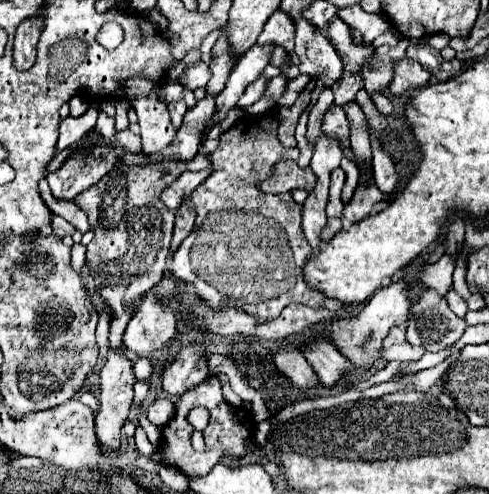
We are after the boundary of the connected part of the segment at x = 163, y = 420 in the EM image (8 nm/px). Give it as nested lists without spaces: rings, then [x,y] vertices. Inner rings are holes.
[[[170,397],[156,398],[152,405],[148,407],[148,419],[150,423],[164,427],[175,414],[175,404]]]

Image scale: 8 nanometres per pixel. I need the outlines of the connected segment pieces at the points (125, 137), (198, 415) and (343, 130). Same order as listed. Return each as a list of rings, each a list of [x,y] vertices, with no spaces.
[[[130,129],[116,133],[116,139],[118,139],[118,145],[126,147],[126,149],[132,151],[132,153],[140,153],[140,151],[142,151],[142,149],[140,149],[140,137],[134,135]]]
[[[206,409],[190,411],[186,419],[188,419],[188,423],[190,423],[196,431],[204,431],[204,427],[208,425],[208,411],[206,411]]]
[[[332,105],[323,117],[321,128],[329,139],[336,139],[344,147],[350,144],[349,123],[342,107]]]

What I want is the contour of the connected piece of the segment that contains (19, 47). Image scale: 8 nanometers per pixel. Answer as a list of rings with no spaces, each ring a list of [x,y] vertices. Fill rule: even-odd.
[[[28,17],[14,35],[14,61],[20,69],[30,69],[36,61],[36,45],[44,31],[44,17]]]

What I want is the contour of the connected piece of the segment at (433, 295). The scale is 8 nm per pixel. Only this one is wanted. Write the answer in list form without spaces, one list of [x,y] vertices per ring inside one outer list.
[[[426,289],[418,303],[412,305],[406,335],[412,345],[420,345],[426,351],[438,353],[456,343],[468,327],[464,319],[456,317],[446,299],[434,289]]]

